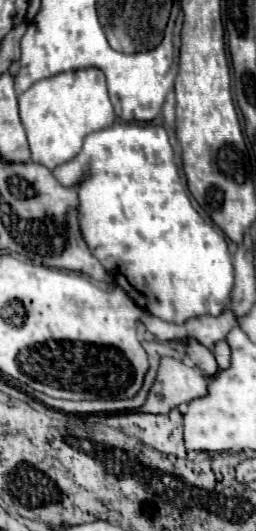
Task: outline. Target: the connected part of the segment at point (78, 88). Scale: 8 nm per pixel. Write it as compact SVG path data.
M98 69L66 71L48 79L36 81L28 91L18 95L20 119L24 123L32 161L54 169L74 159L88 133L110 127L116 121L112 103L106 91L106 77Z

